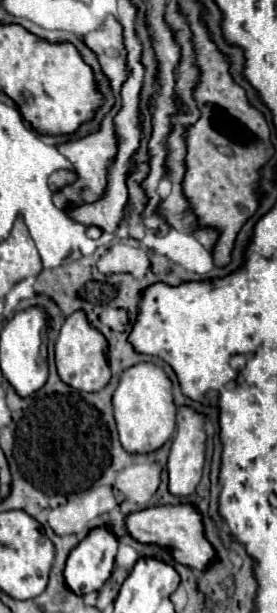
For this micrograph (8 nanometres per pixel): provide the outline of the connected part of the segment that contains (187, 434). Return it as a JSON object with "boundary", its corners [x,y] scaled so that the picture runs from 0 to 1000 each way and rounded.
{"boundary":[[[643,666],[643,701],[606,744],[606,803],[621,809],[693,806],[729,780],[744,721],[729,695],[736,679],[693,666]]]}

